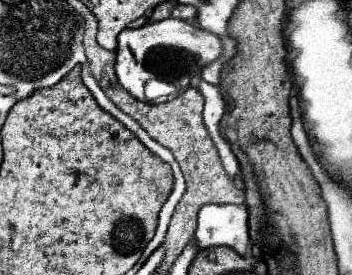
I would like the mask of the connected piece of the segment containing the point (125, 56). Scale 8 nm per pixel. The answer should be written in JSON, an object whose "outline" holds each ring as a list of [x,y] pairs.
{"outline":[[[165,18],[135,30],[125,28],[117,40],[119,44],[117,44],[115,74],[119,84],[137,100],[147,100],[145,84],[147,80],[153,78],[179,84],[183,90],[189,88],[191,78],[199,76],[207,64],[211,64],[223,54],[223,44],[213,32],[177,18]]]}

